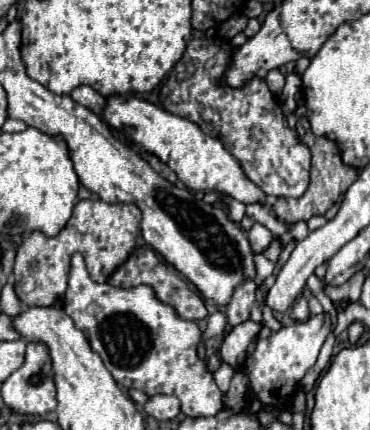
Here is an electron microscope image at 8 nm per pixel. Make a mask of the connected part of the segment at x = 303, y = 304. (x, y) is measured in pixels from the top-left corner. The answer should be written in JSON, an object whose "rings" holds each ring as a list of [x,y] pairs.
{"rings":[[[303,296],[290,309],[290,317],[295,321],[306,321],[310,317],[308,301]]]}

